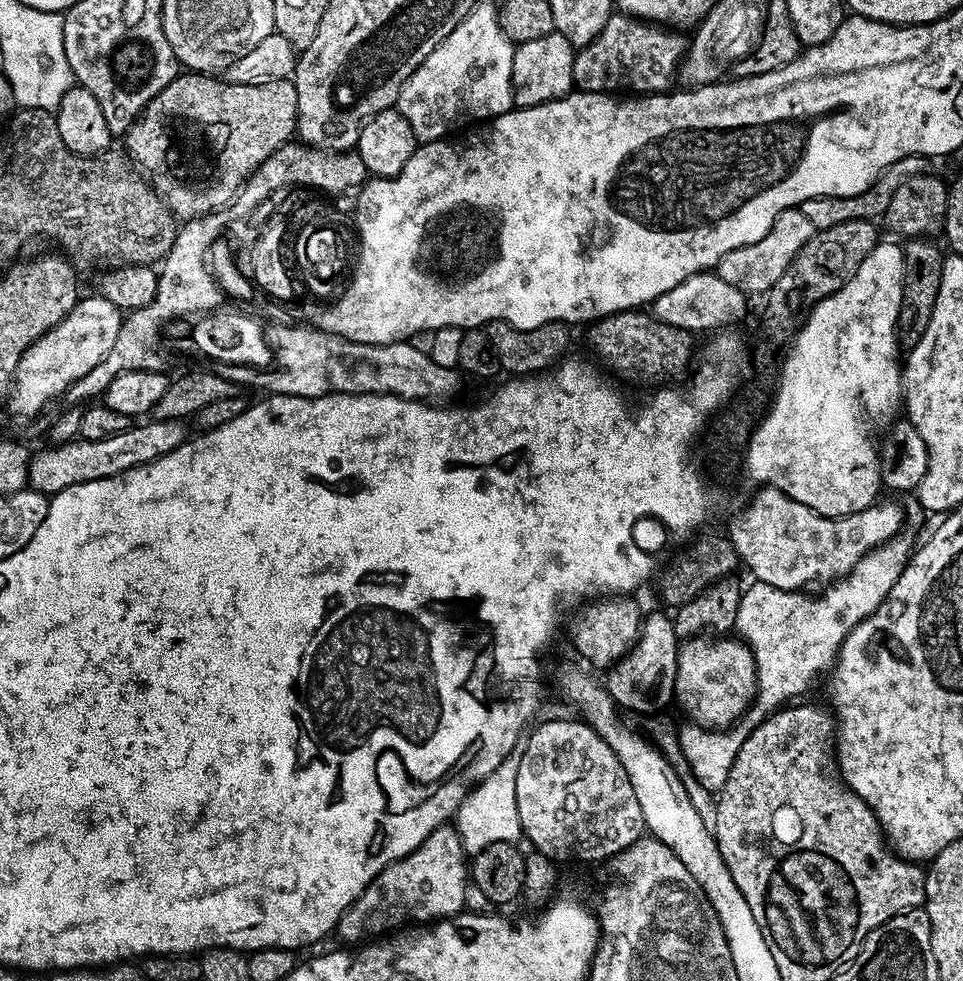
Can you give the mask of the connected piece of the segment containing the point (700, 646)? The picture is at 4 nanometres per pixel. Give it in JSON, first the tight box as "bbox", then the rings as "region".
{"bbox":[674,635,756,730],"region":[[[703,635],[685,639],[679,645],[676,653],[676,691],[674,700],[682,711],[688,715],[687,719],[700,728],[715,728],[727,730],[743,717],[752,706],[756,694],[756,663],[754,654],[748,645],[739,638],[707,638]]]}

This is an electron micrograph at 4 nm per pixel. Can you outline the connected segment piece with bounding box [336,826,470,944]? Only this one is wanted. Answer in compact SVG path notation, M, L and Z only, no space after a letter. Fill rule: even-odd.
M452 826L433 830L422 846L409 856L386 865L375 880L364 887L362 895L344 912L337 924L336 934L342 941L360 944L411 924L429 924L460 914L465 907L470 868L466 856L464 860L465 841L455 827L448 827Z

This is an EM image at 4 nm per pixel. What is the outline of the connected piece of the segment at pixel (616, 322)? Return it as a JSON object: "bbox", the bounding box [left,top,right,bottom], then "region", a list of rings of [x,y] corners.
{"bbox":[588,310,693,382],"region":[[[629,310],[616,312],[612,316],[603,316],[601,320],[595,321],[588,330],[588,344],[592,347],[593,352],[591,355],[609,373],[617,372],[624,380],[676,382],[679,381],[676,379],[684,371],[687,373],[693,367],[693,333],[674,326],[666,326],[666,322],[656,319],[647,311]]]}

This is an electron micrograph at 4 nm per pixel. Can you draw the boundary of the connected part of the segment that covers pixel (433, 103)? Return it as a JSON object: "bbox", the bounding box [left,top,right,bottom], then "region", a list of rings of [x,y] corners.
{"bbox":[395,3,515,142],"region":[[[477,3],[469,16],[456,21],[454,30],[442,39],[434,54],[410,74],[395,109],[406,118],[420,142],[442,140],[451,137],[455,128],[467,129],[511,112],[515,53],[511,38],[500,25],[497,5]]]}

